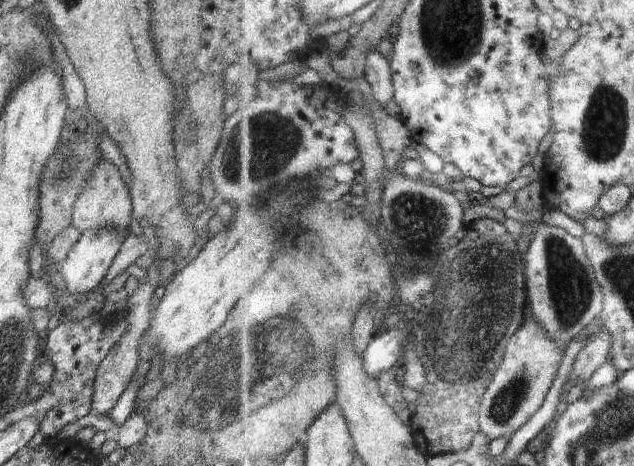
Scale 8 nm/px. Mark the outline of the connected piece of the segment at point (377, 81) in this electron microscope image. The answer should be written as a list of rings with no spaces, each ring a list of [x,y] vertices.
[[[378,51],[372,52],[367,61],[367,78],[372,84],[372,95],[385,108],[395,99],[395,81],[390,59],[386,59]]]

